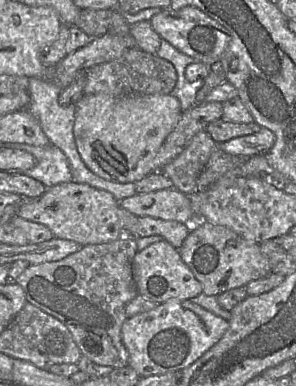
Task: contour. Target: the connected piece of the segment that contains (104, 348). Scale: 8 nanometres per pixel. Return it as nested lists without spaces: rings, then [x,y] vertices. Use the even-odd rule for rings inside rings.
[[[123,234],[112,242],[82,246],[79,251],[62,260],[30,265],[16,279],[16,283],[24,290],[28,303],[67,327],[82,355],[98,365],[121,368],[128,366],[129,361],[128,351],[121,338],[122,325],[128,318],[125,307],[138,294],[133,274],[136,253],[136,238]]]

